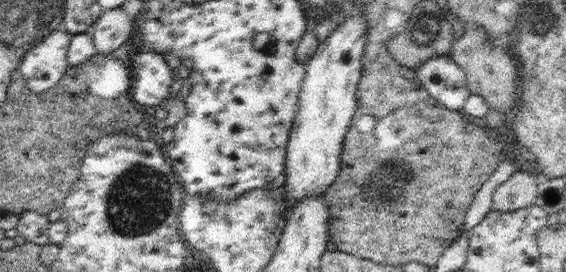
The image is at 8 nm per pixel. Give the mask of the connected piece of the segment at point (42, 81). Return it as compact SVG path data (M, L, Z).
M65 27L57 28L21 58L17 69L23 74L26 88L32 94L46 92L67 73L70 67L67 52L71 39Z

